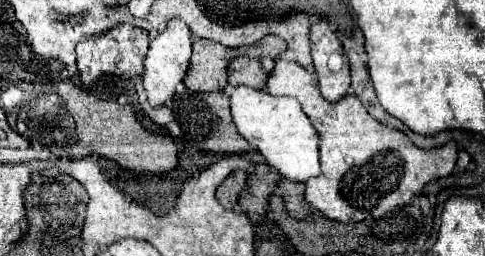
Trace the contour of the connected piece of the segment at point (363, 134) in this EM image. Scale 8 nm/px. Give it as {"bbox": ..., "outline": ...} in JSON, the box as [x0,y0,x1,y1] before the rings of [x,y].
{"bbox":[266,57,458,223],"outline":[[[278,57],[274,69],[268,73],[266,91],[270,95],[296,97],[320,133],[322,173],[306,181],[306,201],[328,219],[342,223],[378,219],[394,207],[408,205],[428,181],[450,175],[456,165],[458,147],[454,139],[442,147],[422,149],[406,133],[370,117],[356,95],[344,95],[338,103],[326,101],[318,91],[316,73],[296,61]]]}

